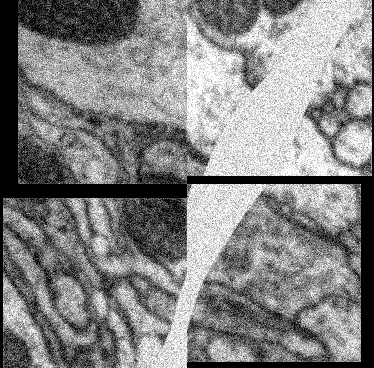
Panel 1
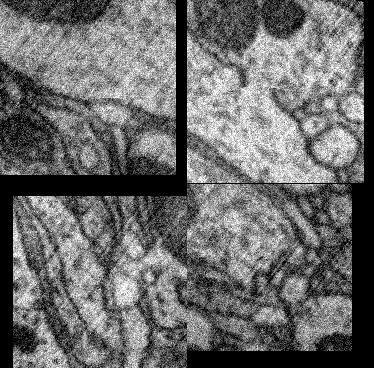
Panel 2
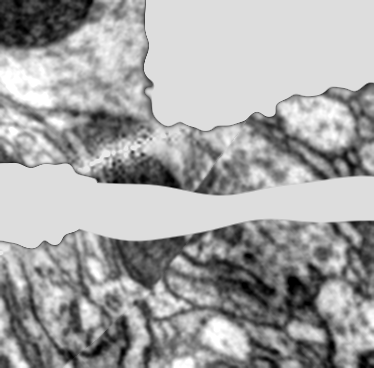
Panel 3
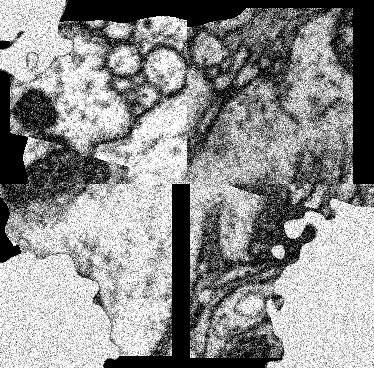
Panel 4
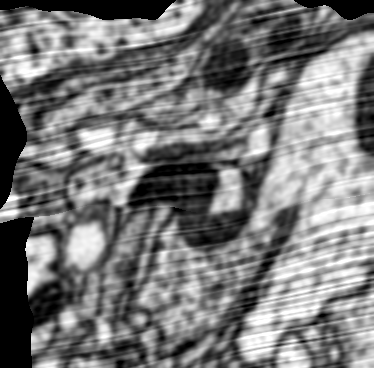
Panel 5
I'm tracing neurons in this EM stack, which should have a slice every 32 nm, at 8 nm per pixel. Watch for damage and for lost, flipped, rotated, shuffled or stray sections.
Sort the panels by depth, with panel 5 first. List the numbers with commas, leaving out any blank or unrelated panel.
5, 2, 3, 4, 1

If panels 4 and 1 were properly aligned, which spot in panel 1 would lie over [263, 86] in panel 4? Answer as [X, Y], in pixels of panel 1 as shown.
[345, 281]

